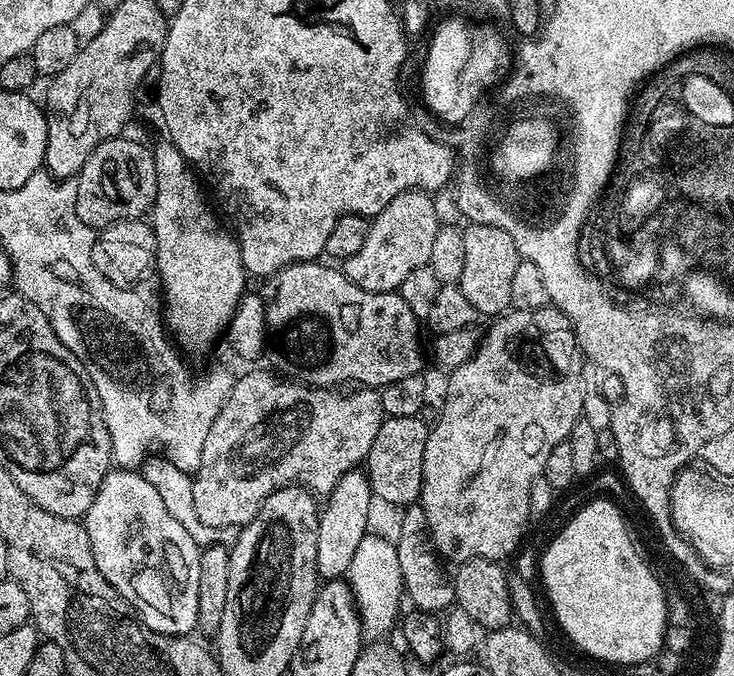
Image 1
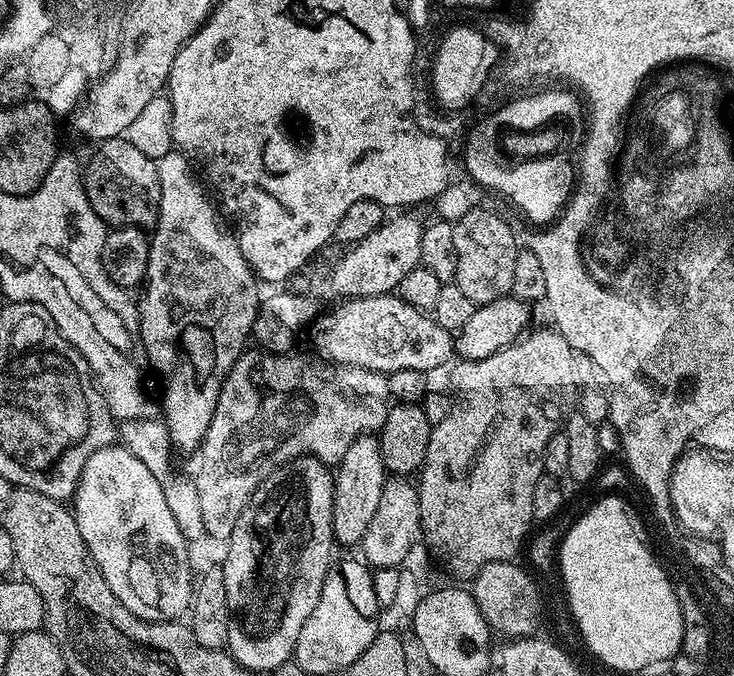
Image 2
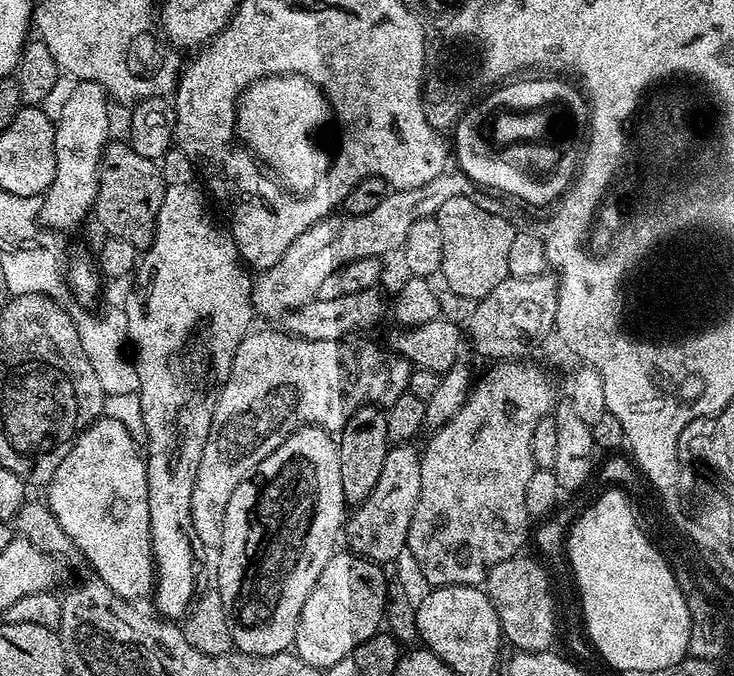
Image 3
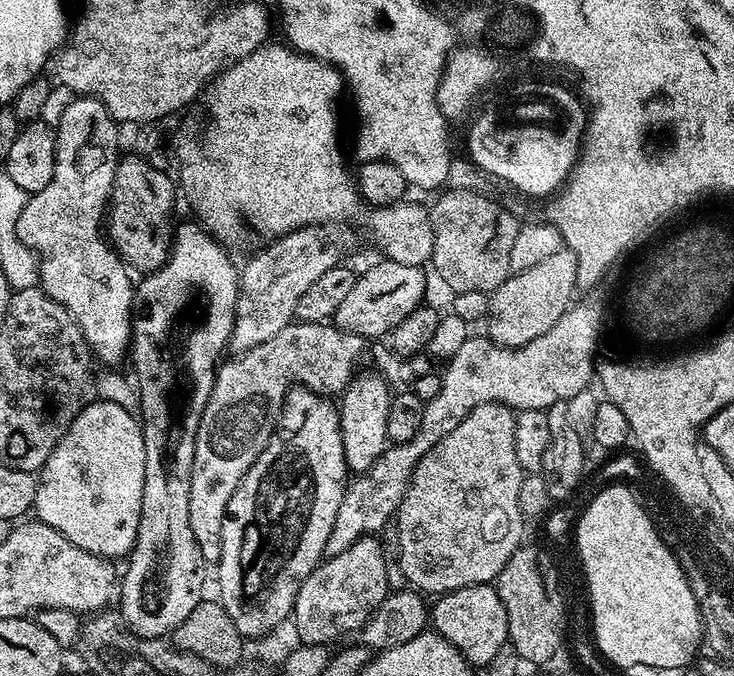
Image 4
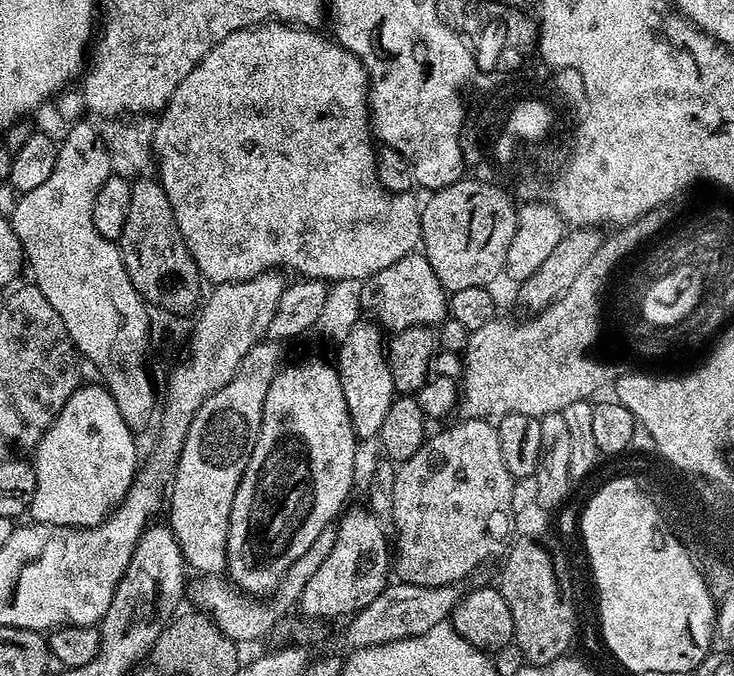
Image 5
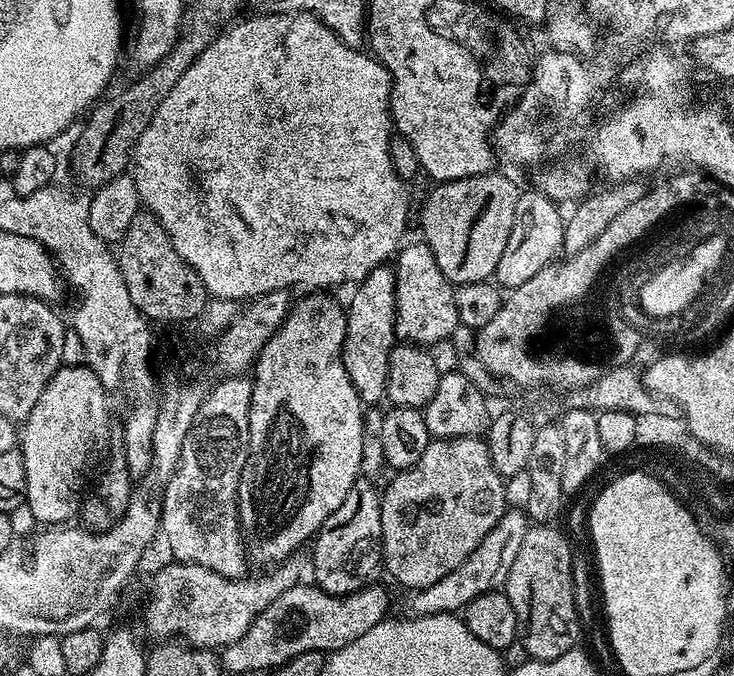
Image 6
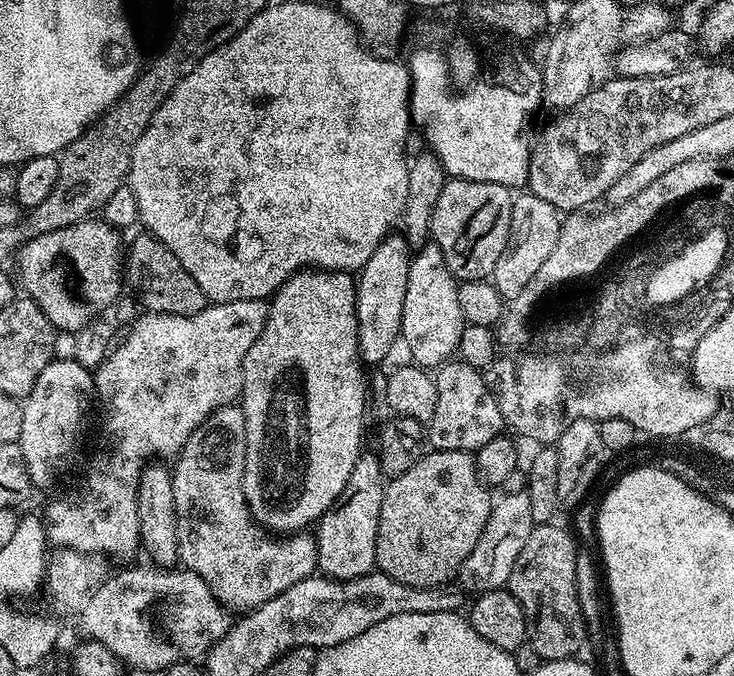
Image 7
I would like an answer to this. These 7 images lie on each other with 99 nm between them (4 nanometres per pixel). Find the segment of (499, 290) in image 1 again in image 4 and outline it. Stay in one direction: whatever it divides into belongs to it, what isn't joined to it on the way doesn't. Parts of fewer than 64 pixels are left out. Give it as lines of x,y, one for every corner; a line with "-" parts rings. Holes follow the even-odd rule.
456,188
446,192
445,196
438,197
436,205
431,205
430,208
434,234
431,267
436,267
441,282
446,287
452,288
453,293
478,290
491,294
498,286
502,286
502,282
508,279
512,272
510,249
514,247
514,237
518,235
521,221
497,200
484,197
482,193
467,192
466,189

